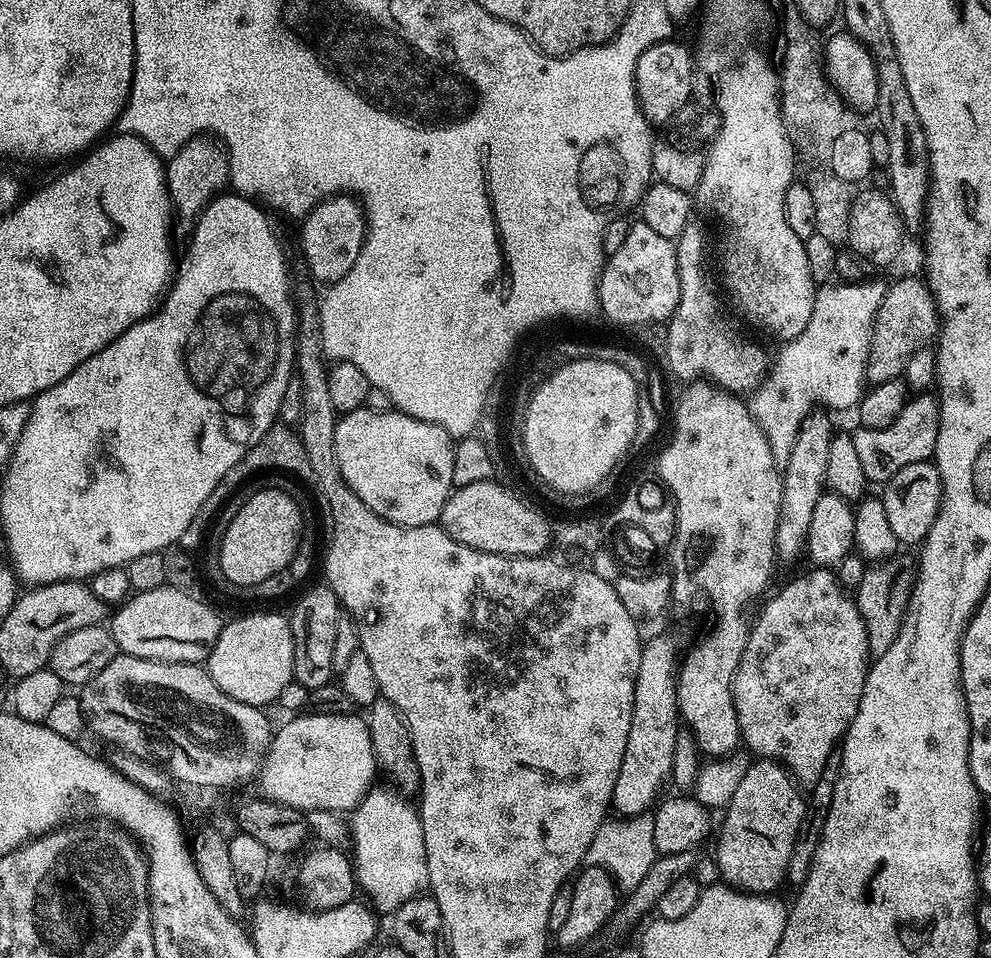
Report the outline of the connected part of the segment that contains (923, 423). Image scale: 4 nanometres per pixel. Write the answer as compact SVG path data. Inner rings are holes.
M935 395L916 396L909 399L902 414L890 426L885 428L857 427L857 432L851 433L854 446L858 450L858 459L862 462L862 470L869 481L888 481L902 466L910 462L931 461L936 450L938 438L938 422L940 421L940 406Z

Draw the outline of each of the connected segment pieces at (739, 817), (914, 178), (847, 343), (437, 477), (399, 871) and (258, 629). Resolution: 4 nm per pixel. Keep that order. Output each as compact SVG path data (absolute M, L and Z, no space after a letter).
M760 758L749 763L734 798L723 809L724 821L719 821L715 833L714 859L723 883L749 894L772 894L780 883L785 883L790 852L806 805L805 797L796 791L788 769L777 761Z
M910 106L904 108L877 107L874 116L880 119L879 131L882 139L890 146L890 156L886 165L890 195L904 219L904 227L909 233L919 233L928 197L928 147L925 144L924 131L918 122L918 114Z
M868 280L864 285L836 283L829 282L817 287L806 330L802 330L798 338L783 345L784 349L774 356L766 375L755 385L751 393L752 416L756 425L764 432L770 424L797 424L801 427L805 418L819 405L816 404L819 400L824 404L859 405L860 398L866 391L864 365L868 362L868 342L872 337L872 323L884 297L886 284L880 280Z
M362 407L343 413L337 419L334 430L334 454L340 477L347 482L348 488L366 502L371 512L392 524L399 524L401 528L436 524L454 488L453 436L442 426L422 422L404 412L375 412Z
M369 791L350 818L350 836L354 842L354 871L359 887L370 896L373 909L391 915L409 898L427 889L428 867L425 860L425 834L419 813L396 798L391 791Z
M252 612L249 616L240 616L223 625L218 638L212 647L212 653L206 661L208 673L214 678L218 690L230 694L238 702L253 704L255 708L263 709L264 704L275 705L280 699L282 690L293 683L292 671L294 670L294 638L289 617L280 612Z

